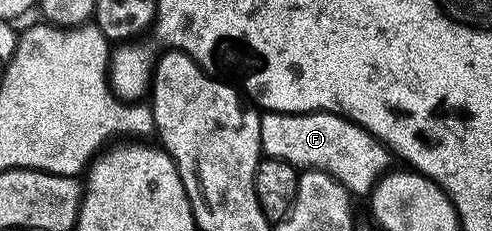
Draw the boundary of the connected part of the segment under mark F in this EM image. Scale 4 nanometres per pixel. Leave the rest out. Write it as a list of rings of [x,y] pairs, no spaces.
[[[265,113],[261,122],[261,142],[265,157],[286,162],[298,170],[324,171],[355,197],[369,197],[379,180],[391,169],[392,156],[385,146],[372,135],[358,132],[354,122],[338,114]]]

